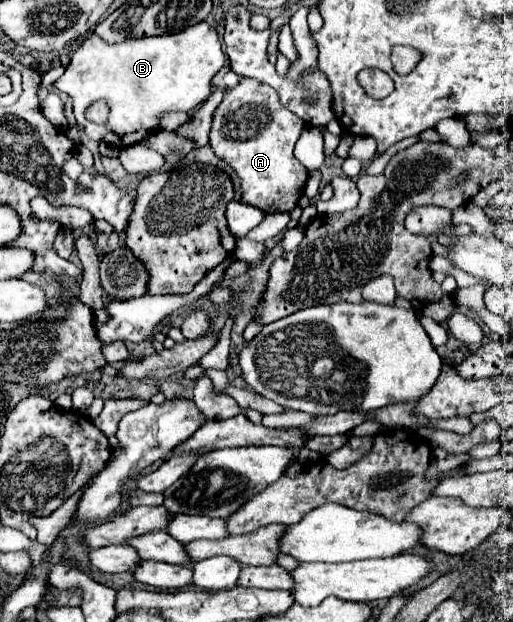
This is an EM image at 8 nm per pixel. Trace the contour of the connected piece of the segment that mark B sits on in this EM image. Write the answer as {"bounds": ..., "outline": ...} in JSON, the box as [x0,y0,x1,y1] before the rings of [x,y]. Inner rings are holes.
{"bounds":[54,21,226,147],"outline":[[[206,21],[172,35],[130,39],[118,45],[106,45],[90,33],[70,55],[66,71],[54,85],[72,97],[76,121],[90,139],[112,147],[126,147],[158,131],[156,117],[160,113],[192,111],[206,101],[212,91],[210,81],[224,61],[226,55],[222,53],[218,33]],[[96,99],[106,99],[110,103],[106,125],[90,123],[84,117],[84,109]]]}

